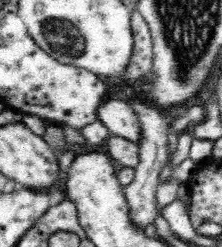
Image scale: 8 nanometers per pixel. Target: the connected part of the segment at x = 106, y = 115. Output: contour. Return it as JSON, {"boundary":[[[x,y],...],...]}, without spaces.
{"boundary":[[[111,97],[100,103],[96,111],[96,120],[104,123],[104,126],[114,135],[129,139],[135,144],[140,137],[140,122],[134,110],[126,101],[118,97]]]}

